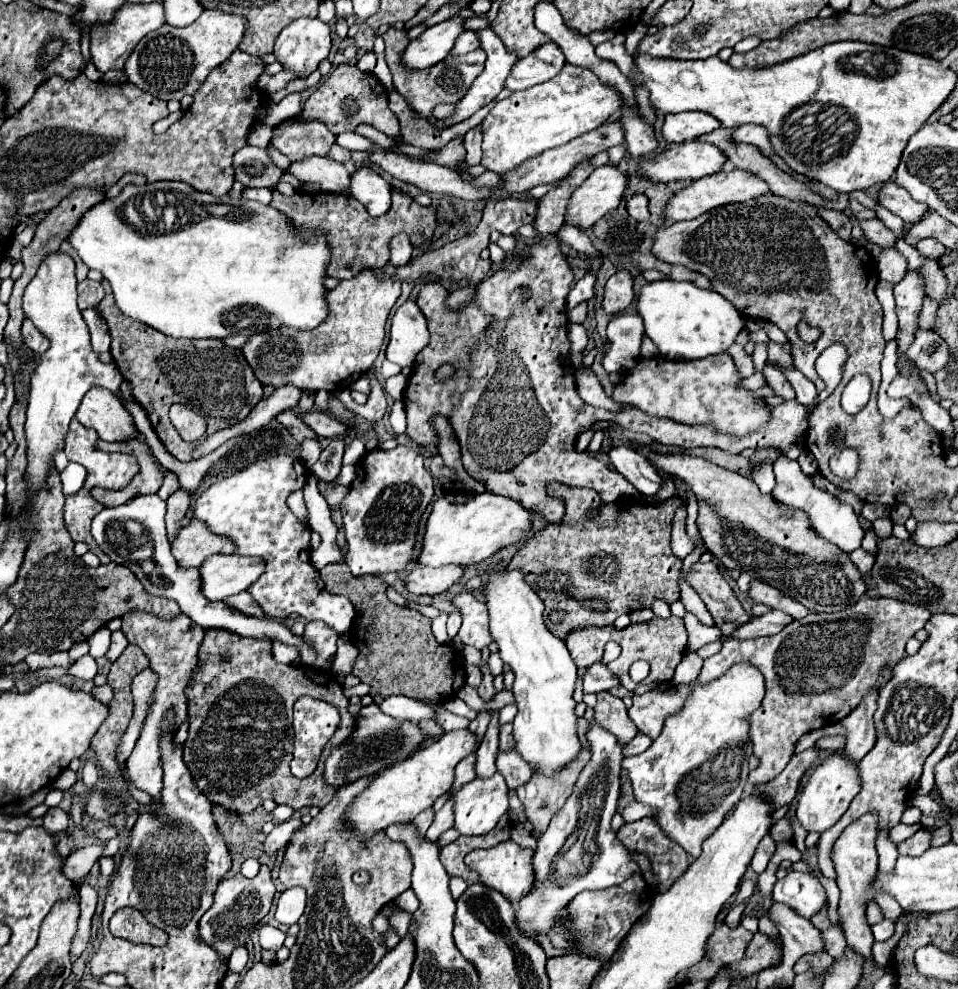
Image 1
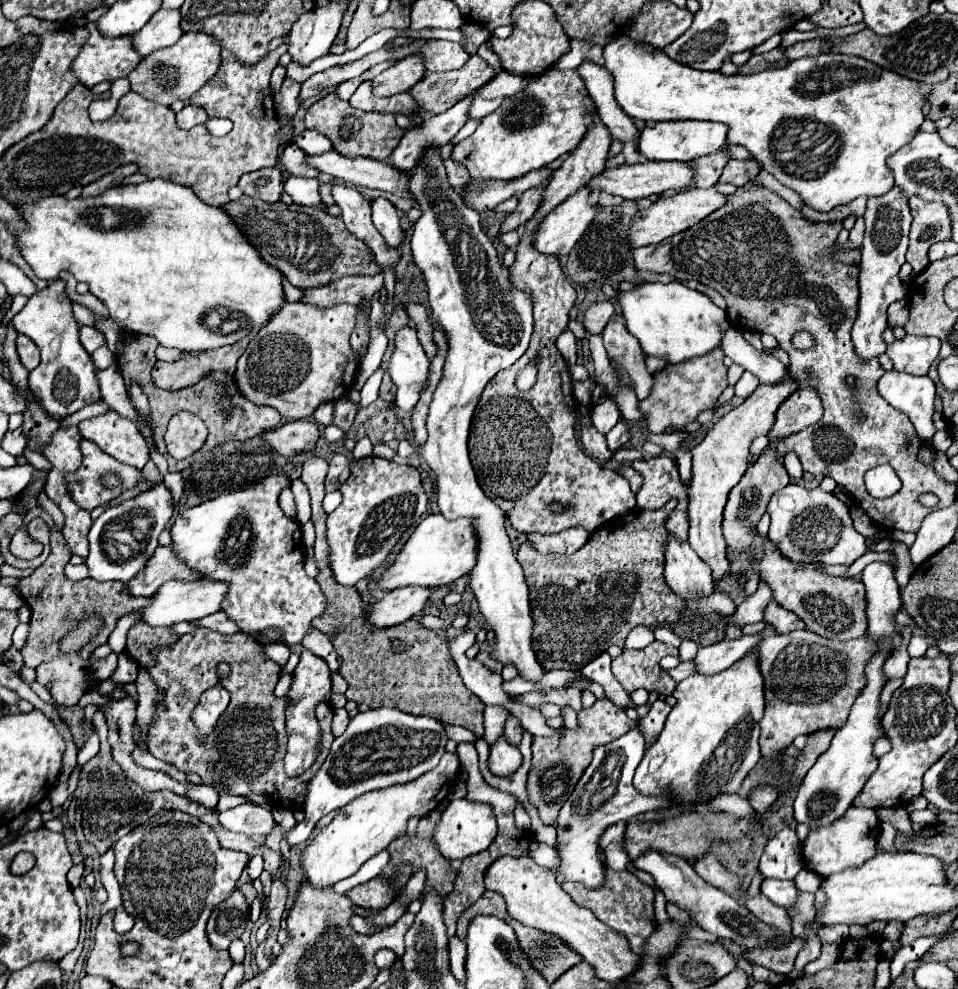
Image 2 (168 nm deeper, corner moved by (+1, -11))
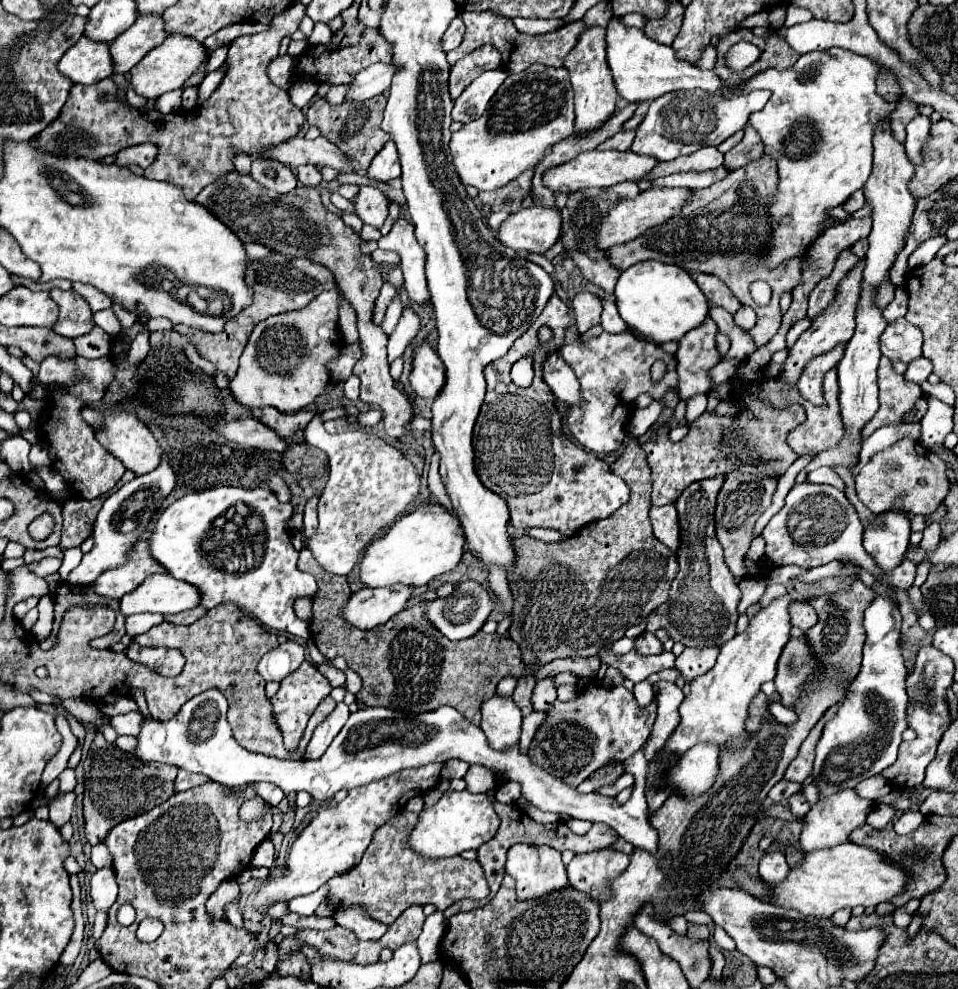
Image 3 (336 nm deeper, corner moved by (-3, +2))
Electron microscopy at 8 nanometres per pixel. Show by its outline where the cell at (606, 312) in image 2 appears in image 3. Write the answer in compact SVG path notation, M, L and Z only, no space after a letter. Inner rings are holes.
M578 292L572 300L574 316L576 316L576 330L578 334L584 334L588 328L600 324L600 312L602 312L602 302L598 296L590 292Z

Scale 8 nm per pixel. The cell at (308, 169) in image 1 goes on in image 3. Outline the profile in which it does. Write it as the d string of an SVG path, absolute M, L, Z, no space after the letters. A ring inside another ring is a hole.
M362 186L360 194L354 198L354 206L364 224L372 224L374 228L380 228L388 216L390 200L378 188Z

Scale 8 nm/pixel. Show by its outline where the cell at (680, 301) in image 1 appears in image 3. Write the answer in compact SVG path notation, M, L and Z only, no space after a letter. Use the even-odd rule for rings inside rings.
M638 262L624 270L614 288L616 306L628 330L638 338L664 344L680 340L688 330L700 326L708 316L708 298L702 294L690 274L664 262Z

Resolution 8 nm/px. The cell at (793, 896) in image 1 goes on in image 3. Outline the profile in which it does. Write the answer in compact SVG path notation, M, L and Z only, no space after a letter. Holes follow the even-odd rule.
M780 850L766 852L760 858L760 876L768 882L776 884L776 882L784 880L788 876L788 870L790 870L790 866L786 864L786 856Z

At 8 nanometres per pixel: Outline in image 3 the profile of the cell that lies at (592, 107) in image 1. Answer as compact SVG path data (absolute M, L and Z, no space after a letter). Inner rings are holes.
M534 64L520 74L510 74L488 102L486 112L452 134L450 152L464 186L498 190L526 168L536 166L548 146L570 134L574 134L574 100L568 70Z

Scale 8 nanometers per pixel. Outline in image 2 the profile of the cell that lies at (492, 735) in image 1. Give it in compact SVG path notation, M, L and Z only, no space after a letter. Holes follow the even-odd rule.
M485 705L484 707L484 741L496 743L504 731L508 711L504 707L494 707L494 705Z

